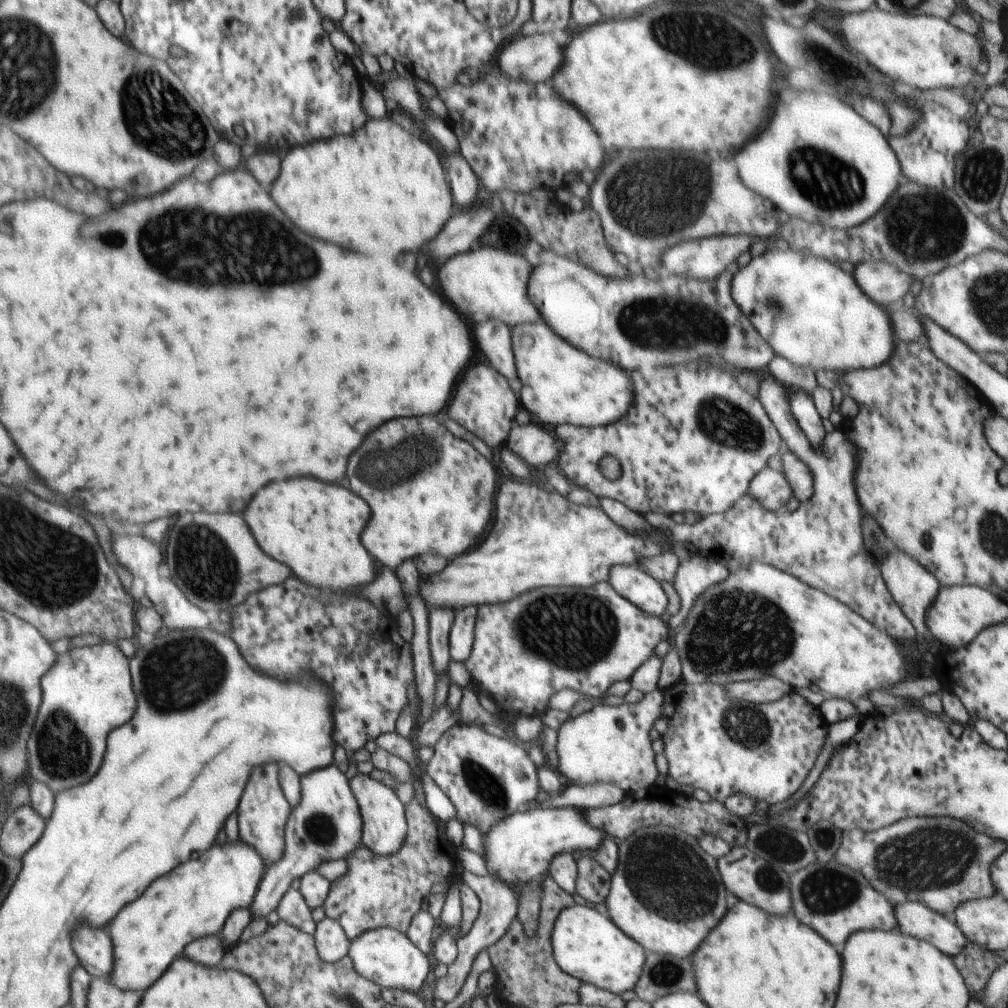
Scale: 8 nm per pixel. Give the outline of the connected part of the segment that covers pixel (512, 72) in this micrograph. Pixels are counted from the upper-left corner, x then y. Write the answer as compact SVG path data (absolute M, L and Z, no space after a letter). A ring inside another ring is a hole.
M545 34L521 36L501 48L495 66L511 80L545 82L561 64L559 44Z

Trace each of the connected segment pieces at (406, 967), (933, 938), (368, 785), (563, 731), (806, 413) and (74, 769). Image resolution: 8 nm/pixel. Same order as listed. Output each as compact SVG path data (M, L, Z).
M379 927L350 939L350 957L355 970L381 989L401 989L416 993L429 974L429 962L406 935L394 928Z
M915 901L899 903L893 908L897 931L934 945L948 957L959 954L967 944L966 937L950 916L933 912Z
M357 773L350 779L351 788L355 788L355 796L359 796L358 808L363 808L363 846L378 855L390 855L399 850L405 842L405 819L401 802L395 792L369 775Z
M655 689L644 695L635 703L621 703L615 706L609 704L593 704L589 712L563 721L556 731L556 754L558 771L566 782L577 784L611 783L618 786L624 793L646 789L655 778L655 754L649 742L649 728L655 718L662 714L661 690Z
M796 389L788 398L791 414L797 421L807 440L811 444L821 444L823 438L823 426L820 422L820 416L815 410L813 401L808 393Z
M101 641L59 653L57 662L43 675L39 720L29 740L31 774L49 782L55 792L91 780L103 764L109 734L135 716L137 696L130 659L115 643Z

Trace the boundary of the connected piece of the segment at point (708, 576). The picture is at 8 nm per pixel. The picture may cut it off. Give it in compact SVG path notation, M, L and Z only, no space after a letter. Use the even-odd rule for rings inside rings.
M697 559L679 561L671 582L679 597L679 608L673 608L666 616L671 628L686 619L693 602L705 587L724 579L728 574L724 562Z

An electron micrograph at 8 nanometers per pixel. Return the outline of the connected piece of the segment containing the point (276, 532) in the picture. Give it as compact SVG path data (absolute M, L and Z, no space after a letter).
M311 476L267 484L267 488L261 488L255 494L255 500L251 500L245 512L245 520L247 524L251 524L255 540L259 540L259 546L269 556L275 556L275 560L291 566L291 570L305 584L317 588L331 588L335 592L367 584L373 578L375 572L373 560L359 542L359 532L365 526L367 518L369 518L367 504L359 496L355 496L349 488L343 488L339 484L329 484Z

